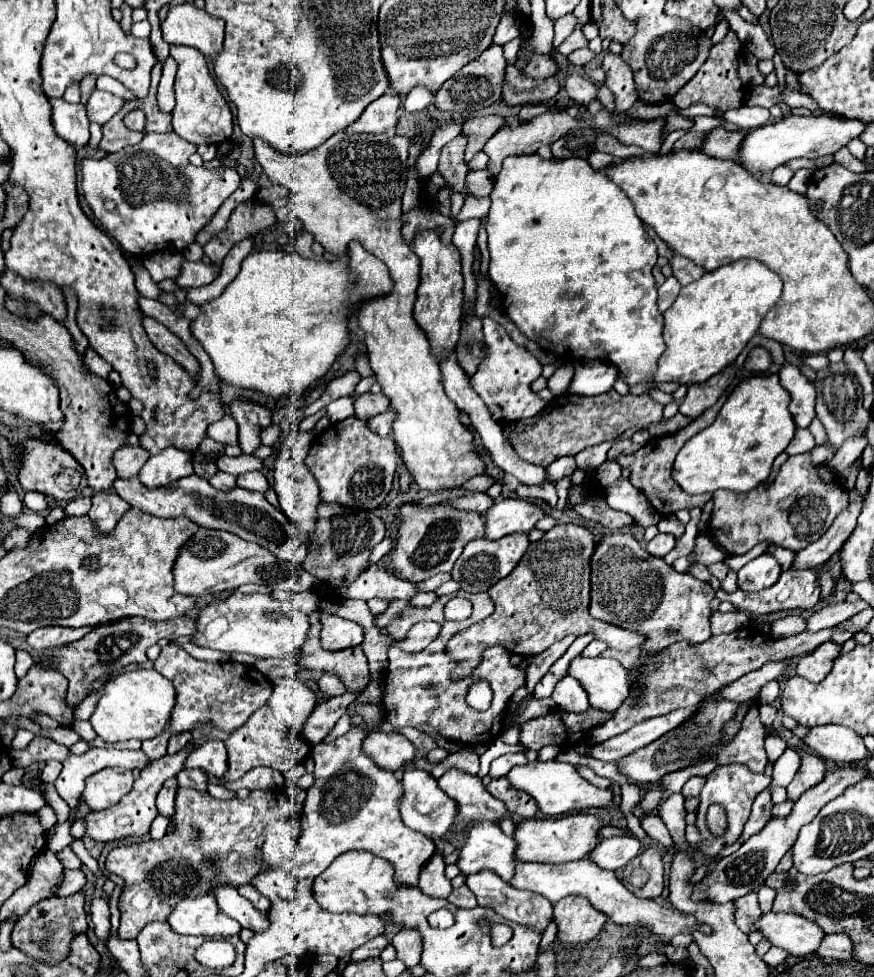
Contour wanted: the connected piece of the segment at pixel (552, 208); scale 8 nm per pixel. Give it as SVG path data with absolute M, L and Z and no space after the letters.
M511 155L503 161L501 173L493 181L491 191L491 209L489 209L489 223L487 223L487 235L489 235L489 277L493 285L497 287L501 295L501 303L509 319L533 341L541 345L541 349L555 351L561 357L567 357L571 361L581 359L601 359L609 361L611 365L619 367L623 371L623 379L627 385L637 385L641 381L649 381L651 373L655 371L657 359L665 351L665 343L661 337L663 331L663 315L657 309L657 287L655 279L651 275L651 269L657 263L657 245L647 235L643 221L637 217L631 199L619 185L615 185L603 171L595 171L585 159L571 157L563 161L547 161L543 157L535 155Z

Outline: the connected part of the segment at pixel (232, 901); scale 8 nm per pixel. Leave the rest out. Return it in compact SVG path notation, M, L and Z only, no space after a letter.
M217 885L215 889L211 889L219 909L223 909L225 915L233 917L235 921L239 921L241 927L253 929L255 933L261 933L267 929L269 921L265 913L259 913L247 899L243 899L235 887L231 885Z

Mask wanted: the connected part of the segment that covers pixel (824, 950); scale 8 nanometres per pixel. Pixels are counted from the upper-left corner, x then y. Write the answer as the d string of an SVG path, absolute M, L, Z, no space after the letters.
M845 933L839 935L825 935L819 949L815 951L815 955L819 957L829 957L829 959L837 959L837 961L845 961L851 959L851 939Z

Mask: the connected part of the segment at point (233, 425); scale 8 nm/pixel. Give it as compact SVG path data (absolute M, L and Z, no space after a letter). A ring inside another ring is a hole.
M225 415L207 429L207 435L221 445L237 445L237 433L239 433L237 421L231 415Z

